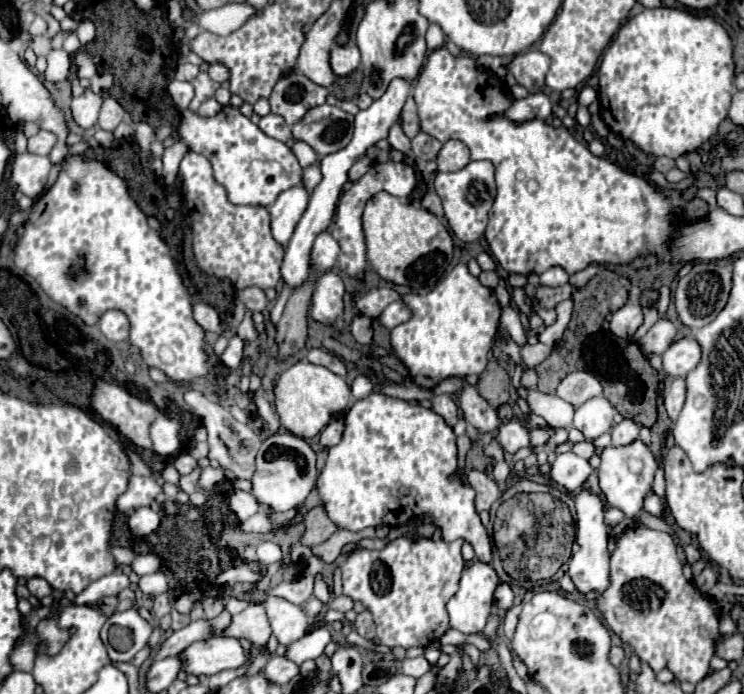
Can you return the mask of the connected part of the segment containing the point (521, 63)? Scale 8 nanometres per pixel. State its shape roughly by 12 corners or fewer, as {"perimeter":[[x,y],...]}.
{"perimeter":[[537,51],[515,55],[505,69],[529,93],[545,85],[551,59]]}

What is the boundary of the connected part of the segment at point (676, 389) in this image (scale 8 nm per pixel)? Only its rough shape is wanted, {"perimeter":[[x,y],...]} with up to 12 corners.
{"perimeter":[[685,379],[665,391],[665,409],[675,421],[685,403]]}

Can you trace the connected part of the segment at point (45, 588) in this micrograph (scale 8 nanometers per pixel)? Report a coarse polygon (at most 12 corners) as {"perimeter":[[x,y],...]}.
{"perimeter":[[41,577],[29,579],[27,589],[43,599],[51,593],[51,585]]}

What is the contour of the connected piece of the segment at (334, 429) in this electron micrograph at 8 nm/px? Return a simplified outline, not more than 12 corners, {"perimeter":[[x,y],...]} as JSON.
{"perimeter":[[333,421],[321,431],[319,443],[333,447],[343,437],[343,421]]}

